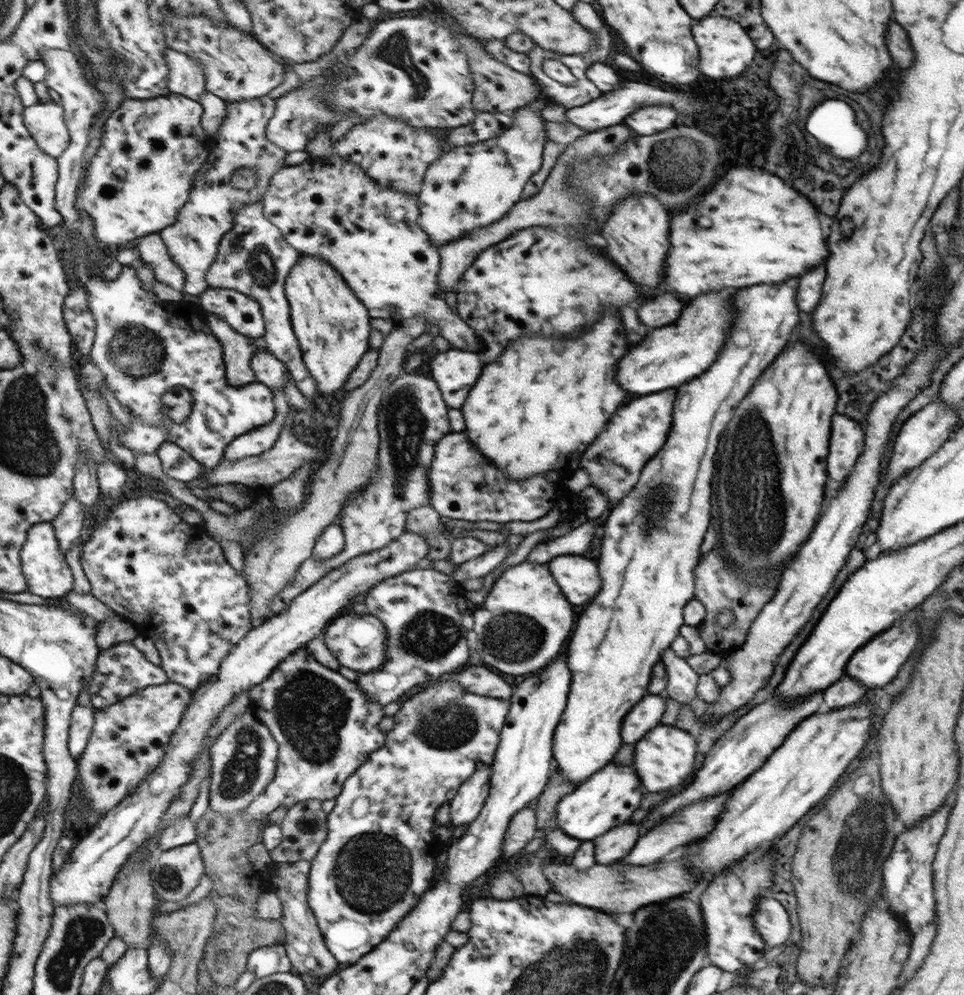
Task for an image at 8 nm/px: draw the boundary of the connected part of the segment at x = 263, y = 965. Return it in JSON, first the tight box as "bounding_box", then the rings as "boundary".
{"bounding_box":[249,943,296,979],"boundary":[[[281,943],[254,951],[250,957],[249,970],[257,972],[256,976],[260,979],[278,972],[296,971],[296,968],[288,954],[287,946]]]}

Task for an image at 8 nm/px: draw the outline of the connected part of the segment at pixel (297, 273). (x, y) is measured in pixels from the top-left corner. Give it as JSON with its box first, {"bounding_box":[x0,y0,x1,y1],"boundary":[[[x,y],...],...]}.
{"bounding_box":[287,255,372,404],"boundary":[[[306,255],[287,280],[287,292],[293,308],[293,323],[310,374],[318,382],[318,390],[326,404],[336,392],[344,389],[352,378],[358,364],[369,351],[372,328],[366,306],[354,296],[345,276],[329,261],[321,256]]]}

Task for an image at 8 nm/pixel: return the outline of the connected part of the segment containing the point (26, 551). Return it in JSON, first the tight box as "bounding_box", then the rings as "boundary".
{"bounding_box":[21,522,76,600],"boundary":[[[53,522],[35,524],[29,530],[29,539],[21,553],[25,575],[29,580],[29,590],[34,594],[47,599],[65,600],[66,596],[74,590],[76,578],[74,578],[72,566],[66,560],[57,526]]]}

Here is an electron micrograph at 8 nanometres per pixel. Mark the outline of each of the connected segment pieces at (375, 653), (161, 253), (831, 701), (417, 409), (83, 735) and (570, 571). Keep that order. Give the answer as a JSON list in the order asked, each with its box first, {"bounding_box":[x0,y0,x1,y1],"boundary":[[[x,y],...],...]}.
[{"bounding_box":[324,611,386,673],"boundary":[[[347,611],[334,620],[327,628],[324,639],[332,653],[347,666],[358,673],[365,673],[380,668],[386,660],[386,627],[377,616],[369,613],[357,615]]]},{"bounding_box":[138,233,188,290],"boundary":[[[161,233],[145,236],[138,246],[141,259],[153,267],[158,279],[170,286],[183,290],[188,280],[188,273],[180,263],[174,260]]]},{"bounding_box":[818,674,866,714],"boundary":[[[847,674],[842,680],[837,680],[833,686],[824,690],[822,694],[825,696],[824,703],[818,707],[818,713],[826,714],[837,708],[844,708],[856,702],[866,694],[866,688],[861,682],[857,682]]]},{"bounding_box":[273,370,448,616],"boundary":[[[404,370],[385,391],[380,406],[379,474],[373,482],[354,497],[344,512],[343,527],[347,534],[347,547],[343,554],[331,560],[310,558],[298,571],[297,578],[283,594],[273,599],[273,616],[284,614],[291,604],[330,571],[344,566],[357,556],[384,548],[400,538],[408,527],[409,512],[418,506],[430,506],[429,470],[435,458],[435,447],[448,435],[448,406],[434,380],[407,374]]]},{"bounding_box":[70,705,96,760],"boundary":[[[78,705],[73,716],[73,726],[71,728],[70,750],[74,758],[79,760],[86,749],[94,732],[96,722],[96,711],[93,706]]]},{"bounding_box":[547,555,601,606],"boundary":[[[560,555],[547,564],[561,591],[574,606],[590,603],[601,590],[600,569],[592,559],[583,555]]]}]

